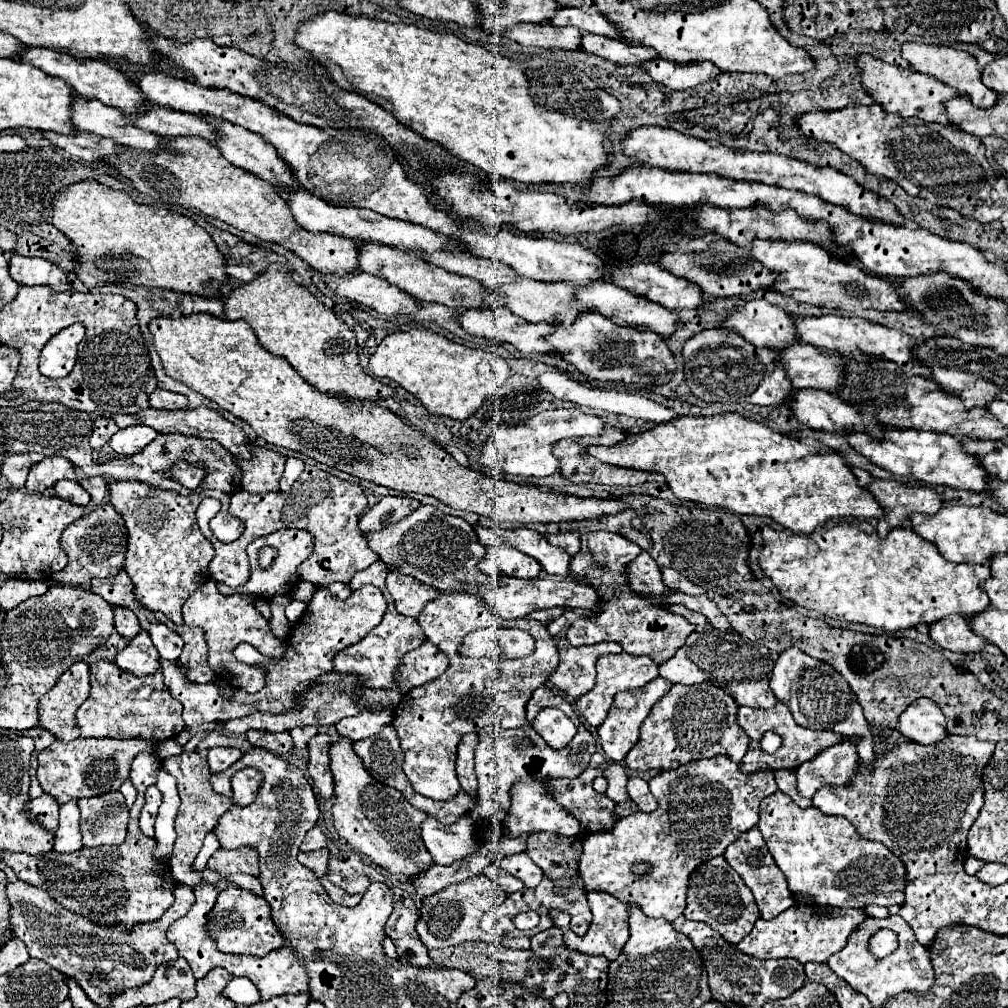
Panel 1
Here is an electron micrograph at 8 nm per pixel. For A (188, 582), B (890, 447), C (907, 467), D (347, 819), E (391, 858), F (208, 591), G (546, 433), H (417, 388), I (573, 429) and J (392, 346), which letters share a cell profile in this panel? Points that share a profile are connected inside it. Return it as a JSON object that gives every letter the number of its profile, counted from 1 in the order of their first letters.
{"A":1,"B":2,"C":2,"D":3,"E":3,"F":4,"G":5,"H":6,"I":5,"J":6}

